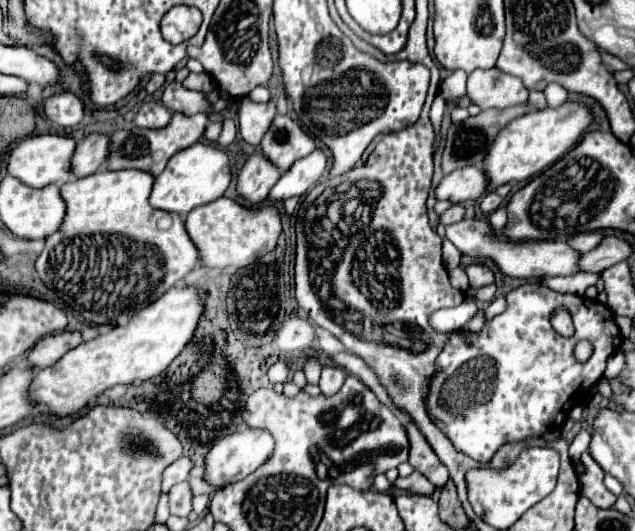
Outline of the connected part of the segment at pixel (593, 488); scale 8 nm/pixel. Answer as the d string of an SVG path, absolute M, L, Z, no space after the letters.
M583 452L581 462L587 466L587 474L579 478L581 494L585 494L599 508L609 508L611 504L615 504L617 498L603 486L603 474L605 472L593 462L589 452Z

